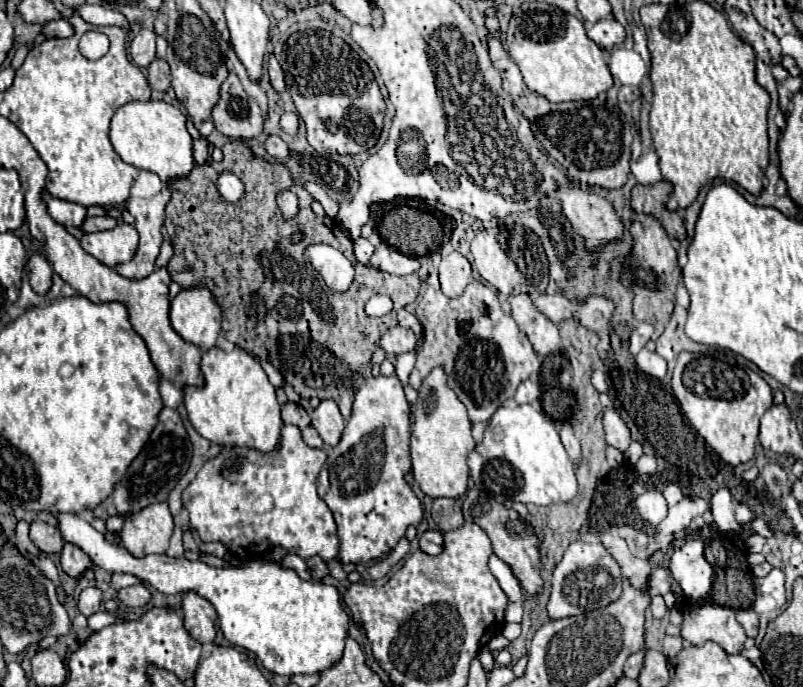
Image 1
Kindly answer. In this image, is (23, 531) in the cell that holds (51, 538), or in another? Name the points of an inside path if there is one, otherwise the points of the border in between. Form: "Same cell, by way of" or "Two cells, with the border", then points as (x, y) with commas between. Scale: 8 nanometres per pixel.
Two cells, with the border (30, 524), (29, 537), (31, 538), (31, 541), (39, 548), (39, 551), (42, 551), (42, 553)

